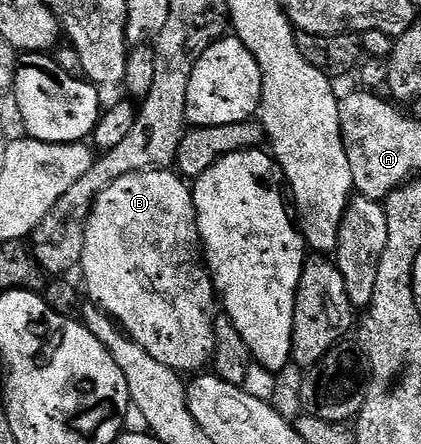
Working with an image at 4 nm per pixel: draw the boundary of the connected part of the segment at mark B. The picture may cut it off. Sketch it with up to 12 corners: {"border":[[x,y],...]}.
{"border":[[193,190],[97,195],[79,272],[151,358],[197,374],[219,300]]}

